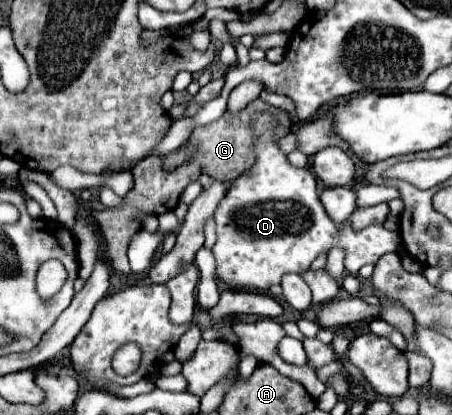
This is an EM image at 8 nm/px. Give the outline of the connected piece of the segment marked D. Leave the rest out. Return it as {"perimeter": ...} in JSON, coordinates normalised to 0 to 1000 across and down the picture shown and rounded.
{"perimeter":[[[593,272],[562,282],[562,320],[571,325],[571,383],[553,412],[513,441],[473,518],[482,581],[469,610],[478,624],[478,663],[496,682],[522,696],[588,706],[602,682],[619,682],[624,663],[677,653],[712,605],[730,605],[735,595],[765,600],[765,653],[792,663],[796,643],[832,634],[850,610],[885,595],[885,561],[858,557],[845,542],[819,542],[801,557],[783,557],[770,542],[752,566],[748,542],[730,533],[704,480],[695,417],[642,398],[615,359],[606,340],[606,282]]]}

